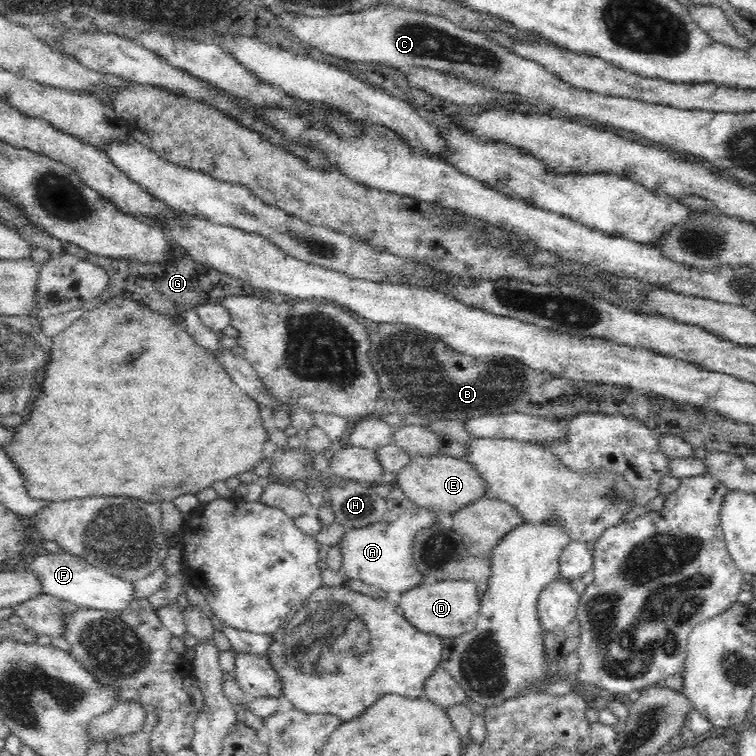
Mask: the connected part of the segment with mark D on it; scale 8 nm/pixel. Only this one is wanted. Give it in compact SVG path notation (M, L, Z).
M470 579L441 580L435 583L424 582L415 590L405 592L399 598L403 615L428 634L446 637L460 636L475 628L479 610L481 609L481 596L479 588Z

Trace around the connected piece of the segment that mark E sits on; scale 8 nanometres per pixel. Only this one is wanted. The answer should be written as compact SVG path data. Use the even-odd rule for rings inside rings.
M442 454L431 457L413 456L412 462L395 476L392 485L400 487L412 502L437 513L443 511L450 514L475 500L486 498L489 491L489 484L472 462Z

